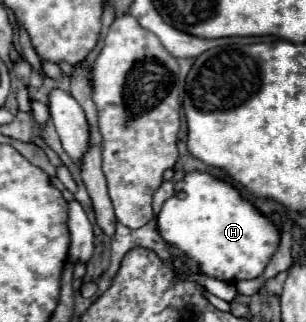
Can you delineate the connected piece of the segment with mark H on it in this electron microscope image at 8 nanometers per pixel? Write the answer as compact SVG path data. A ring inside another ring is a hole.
M199 170L187 172L185 178L175 184L173 196L165 200L157 216L157 224L159 224L161 238L177 246L189 260L197 262L201 274L223 282L233 282L233 284L239 280L251 280L263 276L267 264L271 262L281 242L279 228L265 214L261 214L249 200L245 200L235 186L209 172L199 172Z

